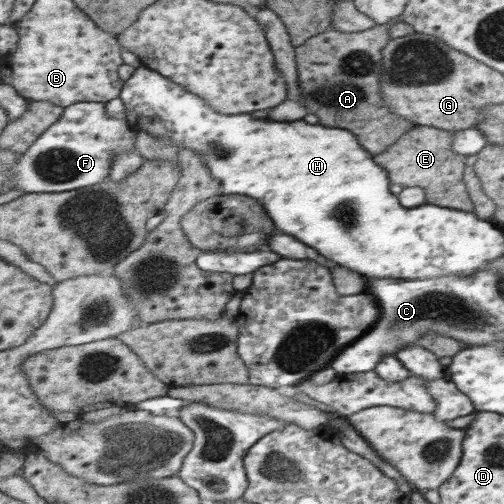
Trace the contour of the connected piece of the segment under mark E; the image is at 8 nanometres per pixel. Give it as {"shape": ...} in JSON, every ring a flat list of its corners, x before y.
{"shape":[[415,125,408,129,406,135,399,136,385,152,377,153,374,160,386,169,391,184,422,188,427,204,469,212,474,205,470,201,466,181,463,180,467,156,454,153,451,149,452,138,453,133,443,128]]}

